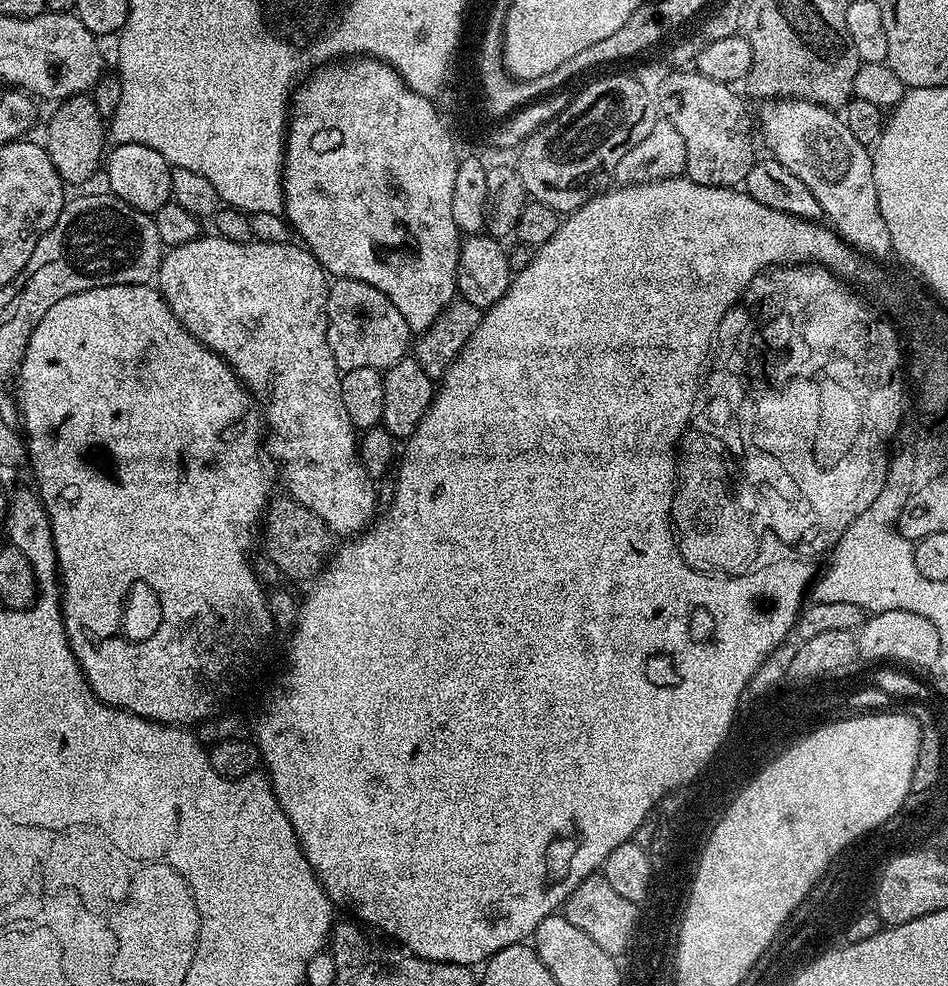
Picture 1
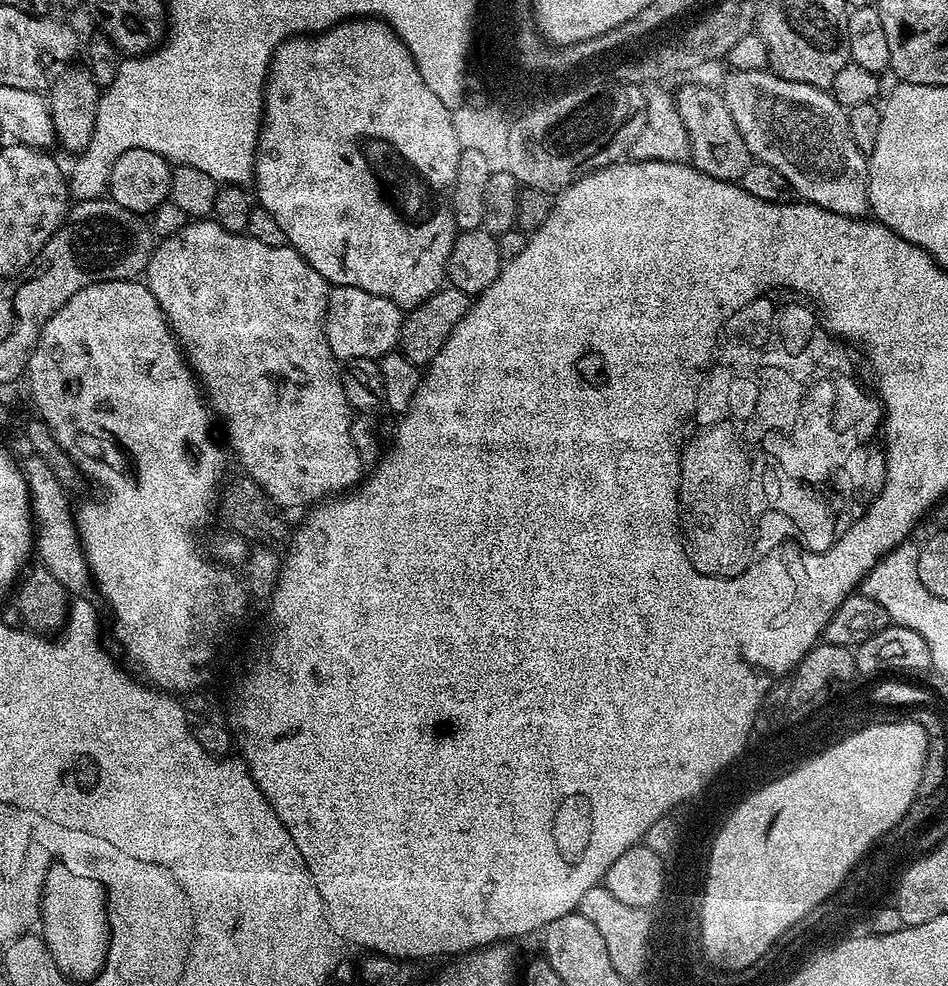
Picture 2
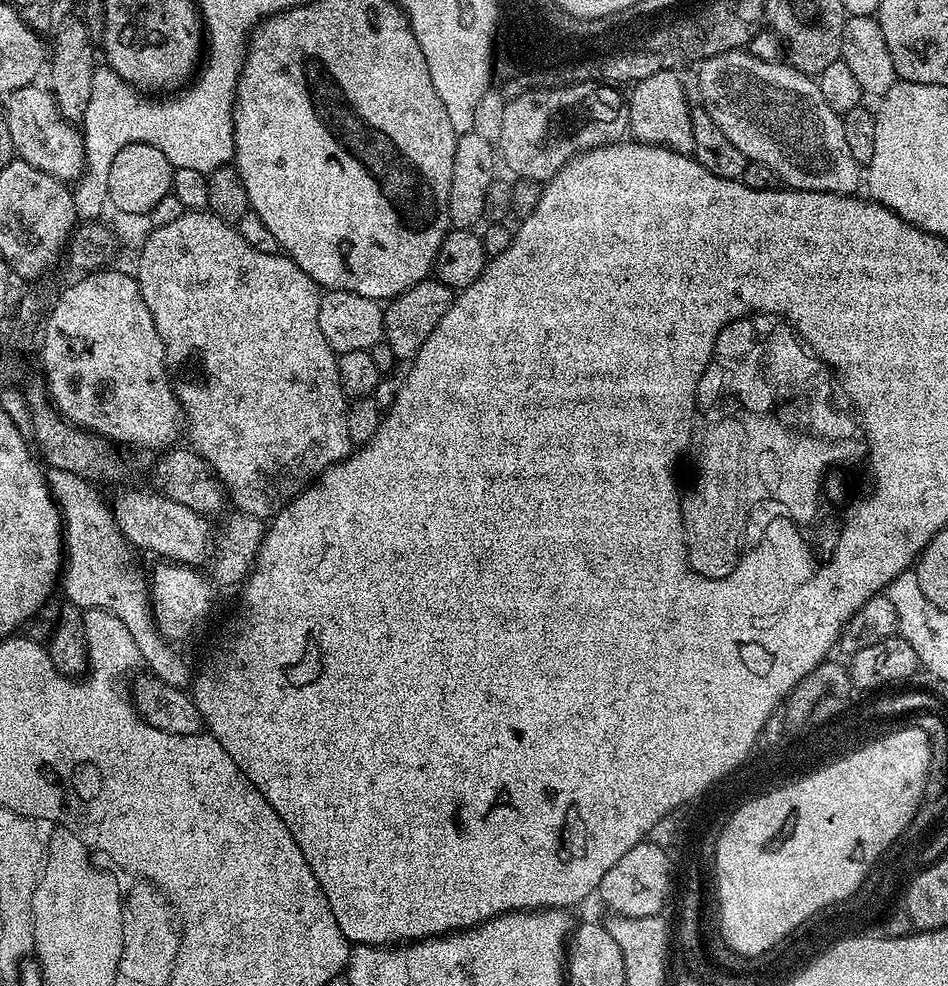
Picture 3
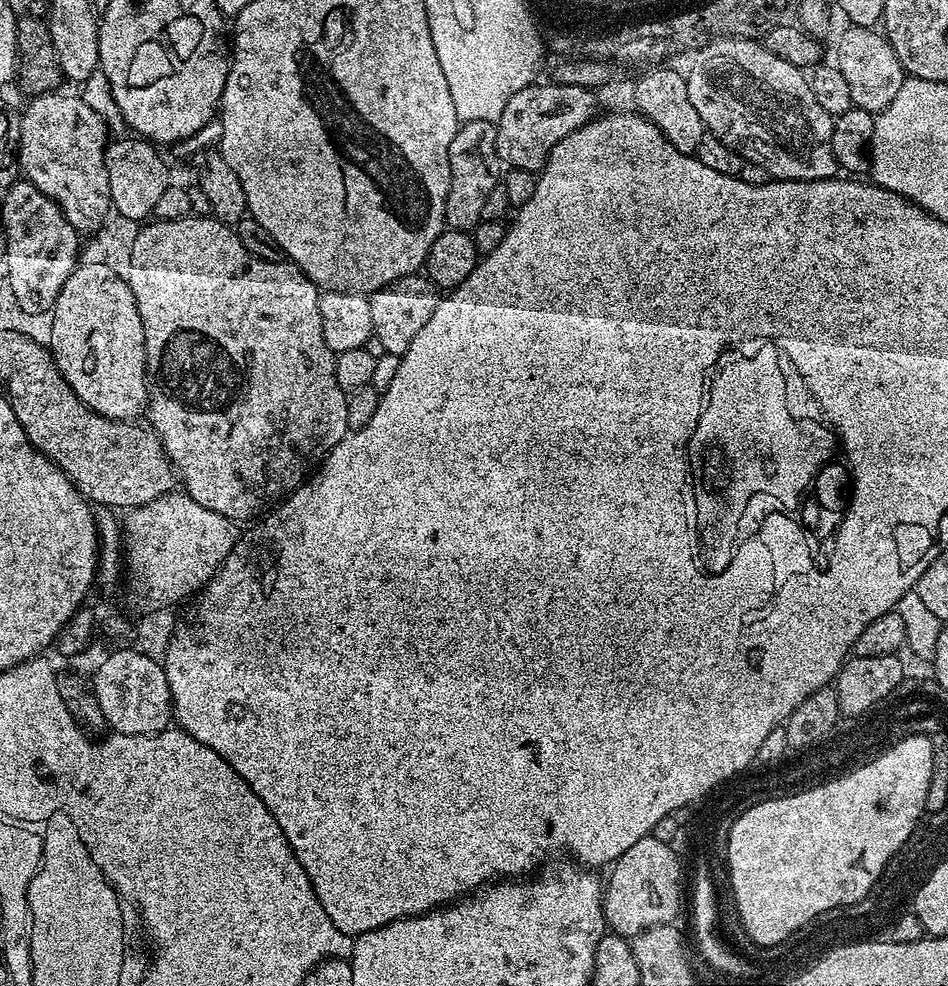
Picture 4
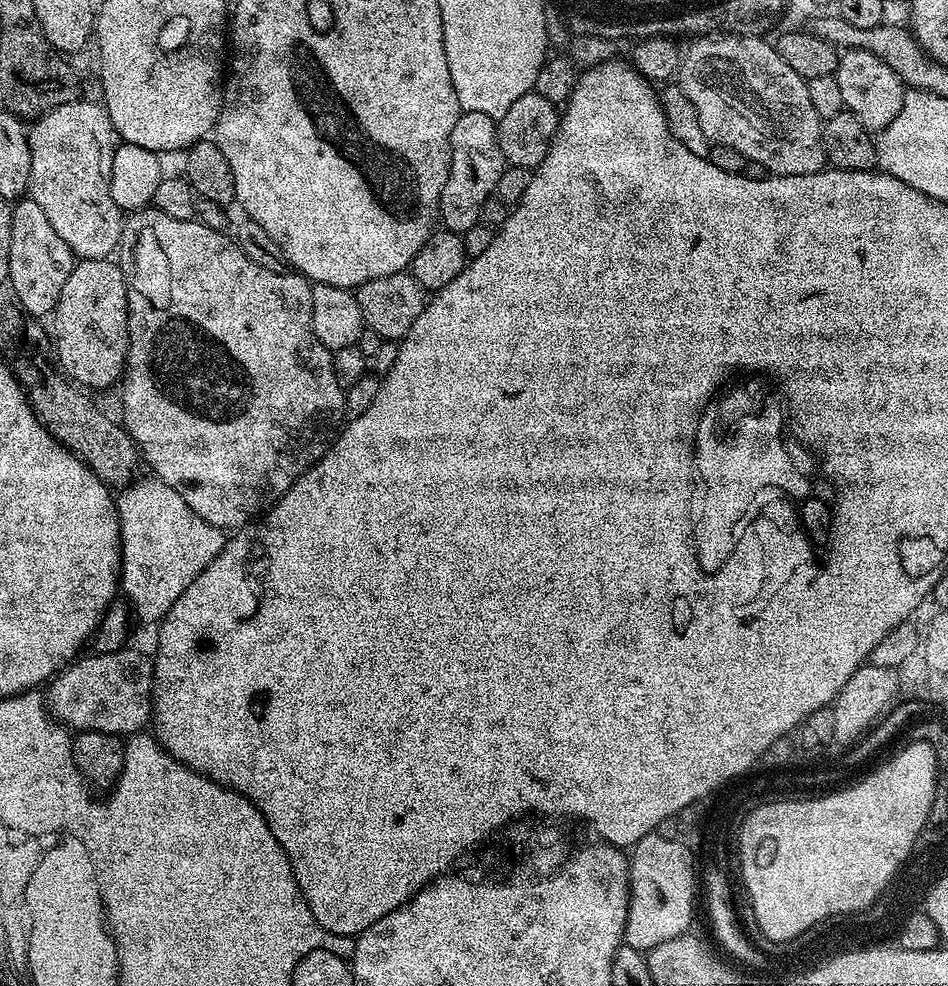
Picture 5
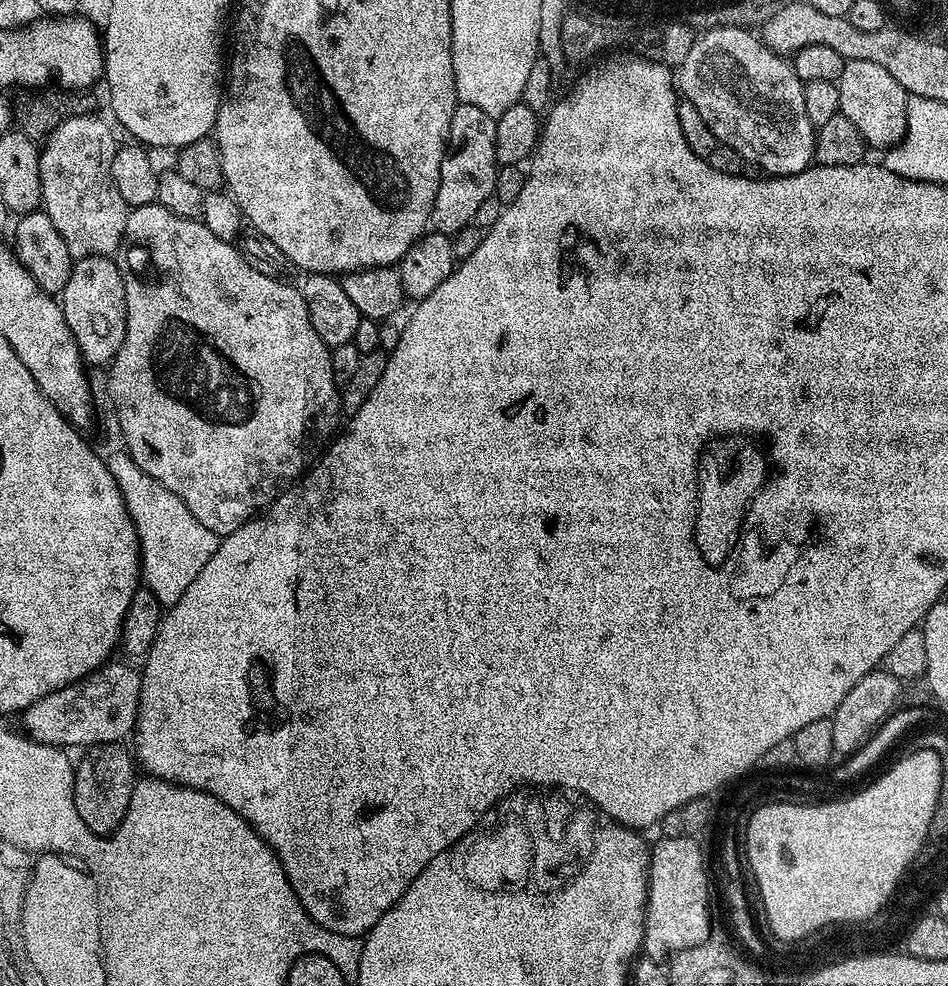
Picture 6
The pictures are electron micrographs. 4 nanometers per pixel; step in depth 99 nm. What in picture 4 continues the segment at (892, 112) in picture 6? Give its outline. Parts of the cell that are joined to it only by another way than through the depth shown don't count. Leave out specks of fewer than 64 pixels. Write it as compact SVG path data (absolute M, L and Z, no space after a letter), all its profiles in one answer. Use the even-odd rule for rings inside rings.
M848 26L845 29L836 44L834 63L842 78L846 78L850 86L853 105L873 114L886 110L886 106L894 102L898 90L902 90L902 82L906 78L904 68L898 62L883 31L855 26Z

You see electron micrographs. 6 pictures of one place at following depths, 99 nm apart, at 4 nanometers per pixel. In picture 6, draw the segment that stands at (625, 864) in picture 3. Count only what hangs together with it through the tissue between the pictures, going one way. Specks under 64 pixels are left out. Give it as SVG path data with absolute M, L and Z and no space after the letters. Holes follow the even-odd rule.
M669 834L663 838L657 839L650 848L650 855L648 857L648 901L644 907L644 943L642 945L642 952L647 959L655 960L657 962L664 962L669 959L670 954L675 954L693 948L699 944L705 943L709 939L708 932L713 931L712 915L708 912L709 896L705 893L704 874L701 871L700 854L697 851L691 840L685 839L681 834Z

